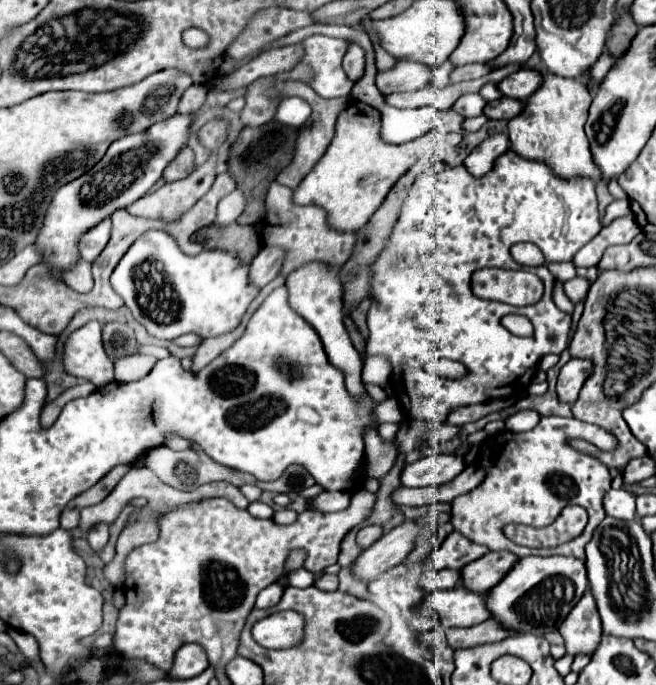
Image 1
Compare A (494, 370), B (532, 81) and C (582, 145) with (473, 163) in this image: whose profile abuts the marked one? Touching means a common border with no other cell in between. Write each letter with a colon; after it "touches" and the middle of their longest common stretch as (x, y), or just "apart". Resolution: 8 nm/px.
A: touches (487, 173)
B: apart
C: touches (508, 141)

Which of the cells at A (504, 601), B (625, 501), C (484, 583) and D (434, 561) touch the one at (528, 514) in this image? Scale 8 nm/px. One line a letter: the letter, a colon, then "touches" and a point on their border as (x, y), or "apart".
A: touches (553, 554)
B: touches (603, 501)
C: touches (506, 550)
D: touches (472, 540)

